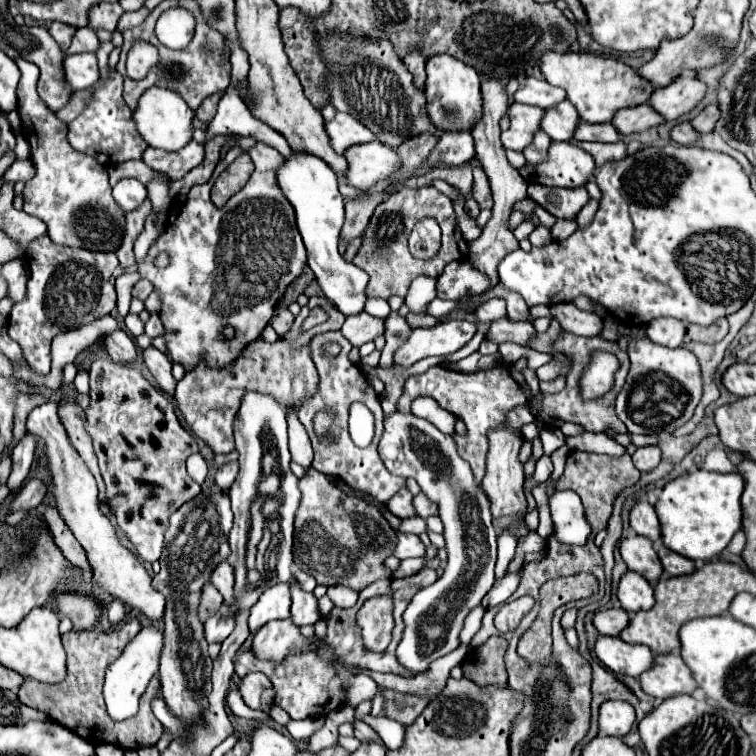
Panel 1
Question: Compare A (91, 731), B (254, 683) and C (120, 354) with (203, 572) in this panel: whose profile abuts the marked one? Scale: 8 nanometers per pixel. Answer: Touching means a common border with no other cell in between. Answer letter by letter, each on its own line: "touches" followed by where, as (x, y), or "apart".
A: touches (161, 686)
B: apart
C: apart

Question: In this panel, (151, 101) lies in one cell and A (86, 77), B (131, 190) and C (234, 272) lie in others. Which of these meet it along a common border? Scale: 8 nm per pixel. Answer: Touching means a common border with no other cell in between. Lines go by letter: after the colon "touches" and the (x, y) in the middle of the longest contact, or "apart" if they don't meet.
A: apart
B: apart
C: apart

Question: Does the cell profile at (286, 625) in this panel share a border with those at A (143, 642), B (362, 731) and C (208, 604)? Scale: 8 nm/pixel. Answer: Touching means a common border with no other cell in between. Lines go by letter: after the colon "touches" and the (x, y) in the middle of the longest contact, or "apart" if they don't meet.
A: apart
B: apart
C: apart

